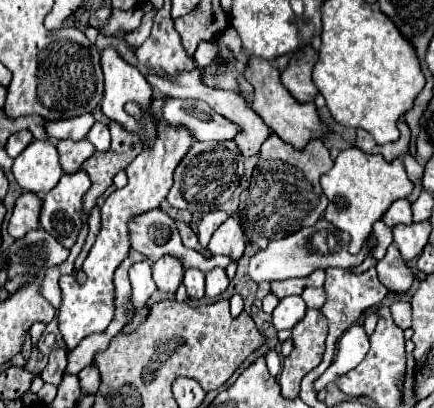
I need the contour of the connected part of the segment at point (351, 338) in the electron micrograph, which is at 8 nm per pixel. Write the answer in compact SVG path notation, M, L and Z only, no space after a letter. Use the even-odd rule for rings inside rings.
M352 325L338 341L338 353L336 361L324 371L324 375L314 383L314 391L322 391L328 383L332 383L338 373L346 373L354 369L358 363L362 363L364 355L368 353L368 337L362 329L362 325Z

